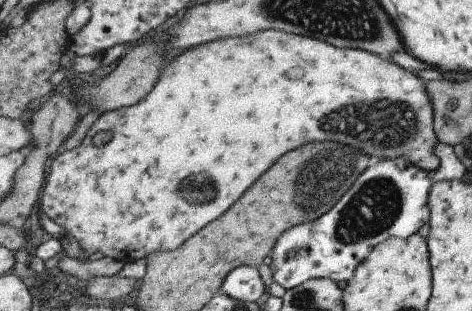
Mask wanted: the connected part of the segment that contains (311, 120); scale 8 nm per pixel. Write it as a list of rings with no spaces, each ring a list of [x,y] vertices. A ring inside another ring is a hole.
[[[260,31],[248,37],[232,37],[232,39],[220,39],[214,43],[188,48],[172,55],[170,61],[162,73],[158,83],[150,92],[150,95],[138,103],[119,110],[101,114],[87,130],[83,142],[73,150],[60,151],[58,157],[52,162],[49,176],[46,179],[43,193],[40,197],[40,209],[47,217],[64,229],[63,237],[76,239],[80,249],[90,257],[98,252],[103,256],[111,257],[130,263],[138,259],[148,259],[150,255],[160,252],[171,252],[180,249],[192,235],[196,235],[204,225],[218,219],[222,213],[226,213],[244,193],[250,189],[252,183],[256,183],[268,167],[272,167],[282,155],[288,151],[294,151],[298,147],[304,147],[314,141],[340,141],[344,145],[358,147],[358,151],[364,151],[366,155],[380,159],[412,159],[412,163],[418,163],[426,171],[434,172],[439,168],[440,156],[436,155],[436,145],[439,143],[438,135],[434,131],[434,107],[432,99],[428,95],[424,80],[414,75],[412,71],[400,67],[390,59],[381,55],[370,53],[368,50],[339,48],[327,41],[312,39],[312,37],[300,37],[298,34],[286,33],[285,31]],[[102,131],[112,131],[111,139],[102,147],[94,143],[94,137]]]

